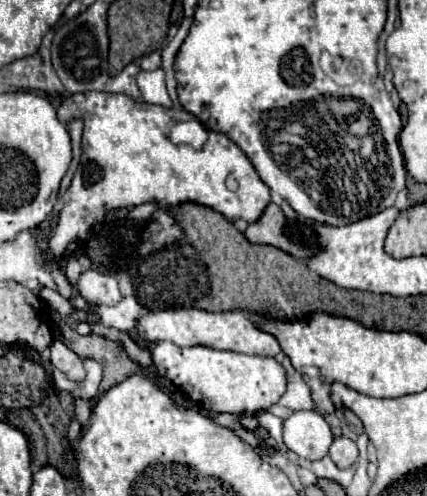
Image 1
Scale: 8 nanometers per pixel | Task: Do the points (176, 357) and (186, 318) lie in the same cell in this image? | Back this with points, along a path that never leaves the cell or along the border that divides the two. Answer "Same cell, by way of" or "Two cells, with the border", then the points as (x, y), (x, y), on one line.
Two cells, with the border (151, 346), (161, 341), (171, 341), (177, 347), (182, 348), (202, 345), (211, 349), (259, 355)

